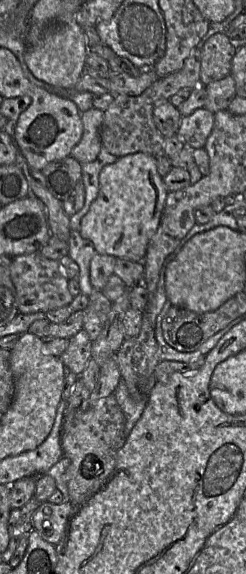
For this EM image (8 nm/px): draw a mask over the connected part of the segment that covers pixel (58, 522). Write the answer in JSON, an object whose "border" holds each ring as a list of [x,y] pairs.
{"border":[[[49,501],[40,504],[32,517],[33,529],[47,542],[56,546],[63,538],[67,524],[73,514],[73,504]]]}

